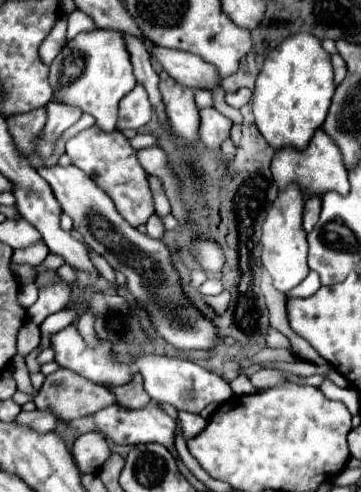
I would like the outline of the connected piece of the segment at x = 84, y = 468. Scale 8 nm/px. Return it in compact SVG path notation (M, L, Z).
M97 432L81 434L73 444L73 458L83 474L97 474L109 456L111 448Z

